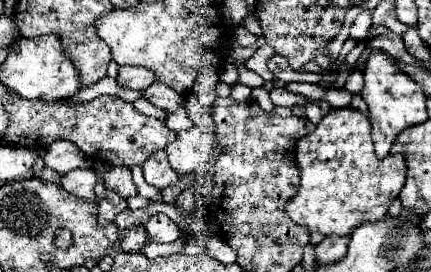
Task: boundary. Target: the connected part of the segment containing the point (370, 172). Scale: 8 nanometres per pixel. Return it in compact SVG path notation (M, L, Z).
M331 109L317 129L297 143L299 189L287 203L287 215L321 235L349 235L363 221L379 221L405 185L405 161L399 155L377 159L369 119L355 109Z

